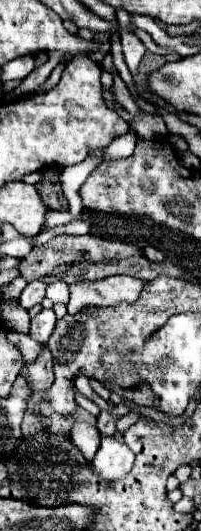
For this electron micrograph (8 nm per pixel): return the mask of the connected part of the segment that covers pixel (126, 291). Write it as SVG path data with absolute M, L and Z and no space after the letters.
M111 275L99 281L69 283L69 313L77 313L87 305L117 305L119 301L133 303L141 293L143 281L129 275Z

